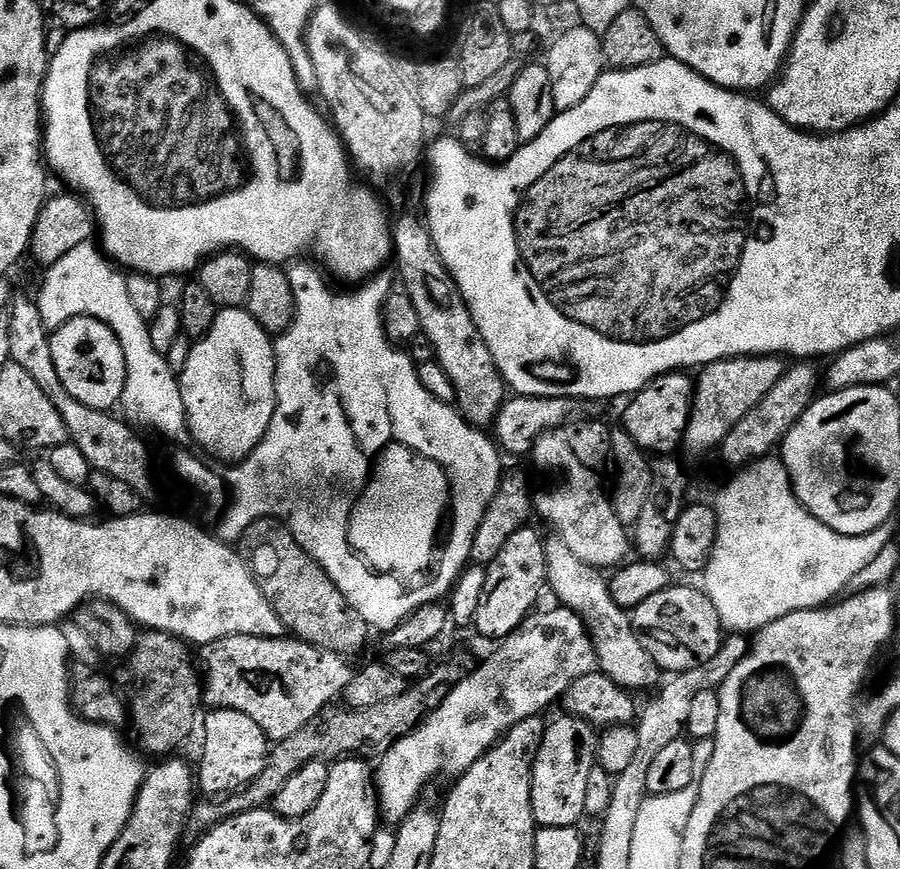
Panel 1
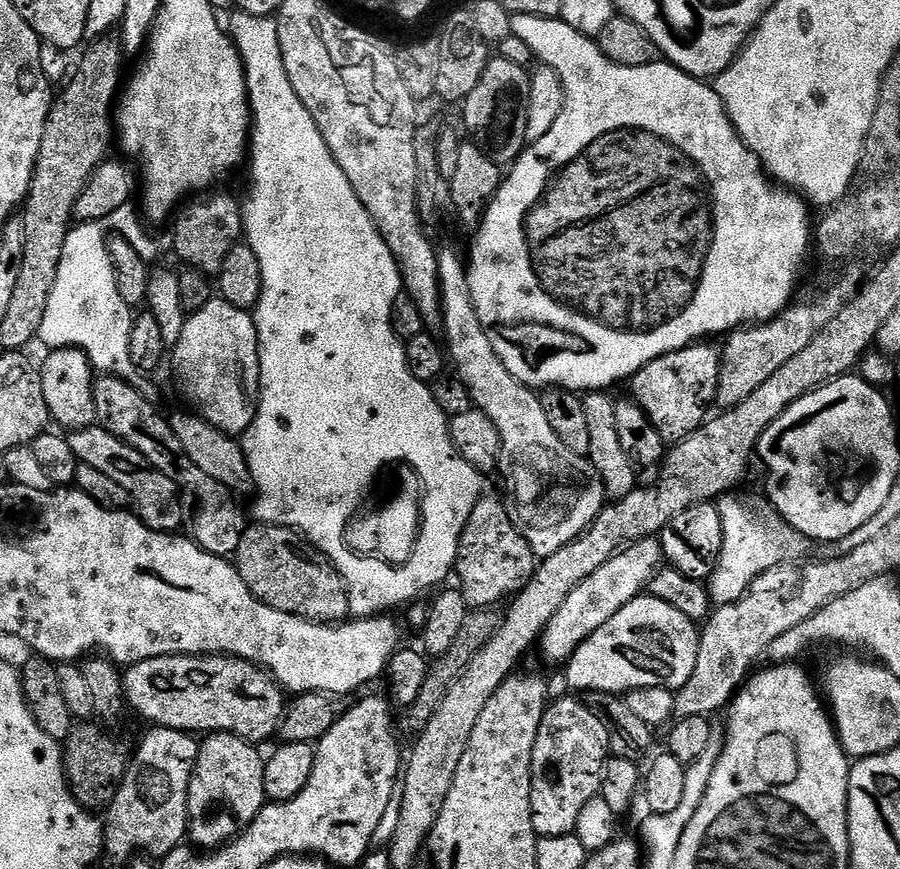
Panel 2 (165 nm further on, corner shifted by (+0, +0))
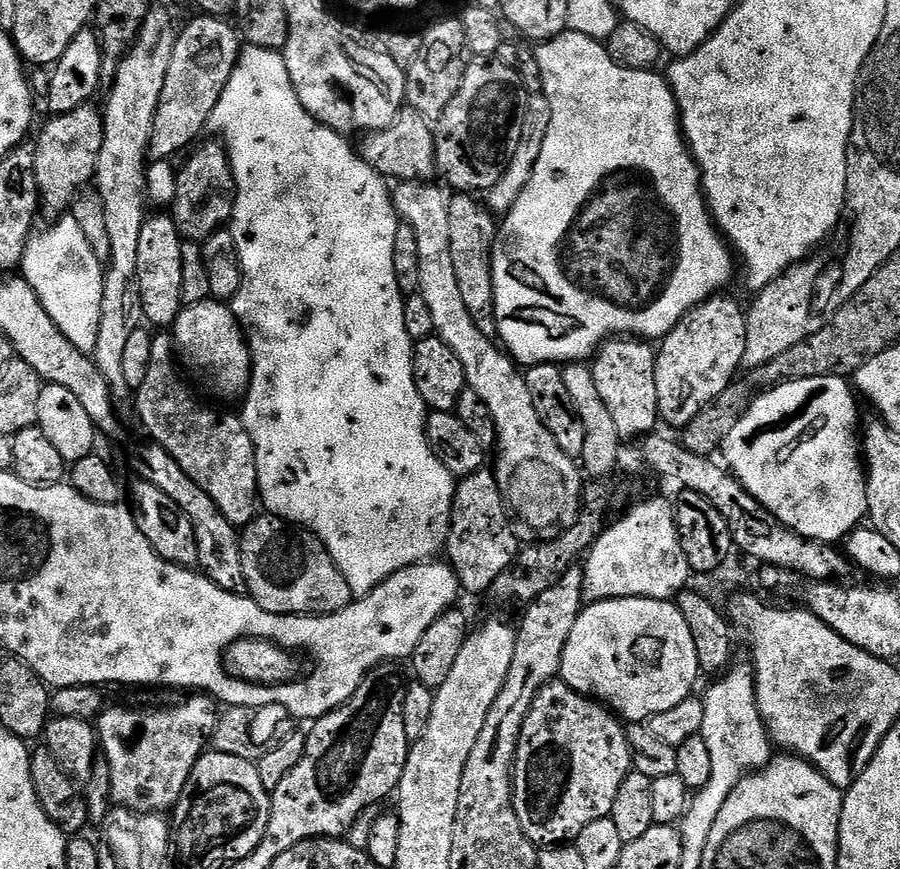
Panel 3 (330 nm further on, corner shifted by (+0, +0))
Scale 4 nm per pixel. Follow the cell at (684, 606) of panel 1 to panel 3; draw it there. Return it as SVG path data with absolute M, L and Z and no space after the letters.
M631 596L621 600L603 600L597 604L588 604L581 612L578 622L574 622L574 630L570 630L570 642L566 642L566 650L562 654L562 666L559 679L570 685L574 691L581 692L605 706L617 717L628 722L647 722L656 714L663 714L666 710L678 706L687 696L693 695L696 679L701 679L702 673L698 662L698 650L694 646L694 634L690 634L690 626L686 626L686 618L677 610L675 603L666 600L647 600L644 596Z

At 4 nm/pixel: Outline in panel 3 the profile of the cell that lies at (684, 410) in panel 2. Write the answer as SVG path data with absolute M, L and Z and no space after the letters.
M717 294L690 309L659 345L656 354L658 410L661 421L677 430L687 428L691 420L702 414L702 410L709 408L741 371L746 354L746 312L742 304L740 308L738 301L724 295L728 294Z

